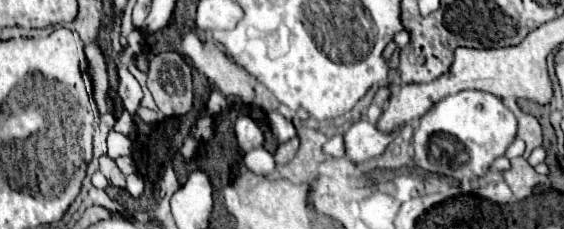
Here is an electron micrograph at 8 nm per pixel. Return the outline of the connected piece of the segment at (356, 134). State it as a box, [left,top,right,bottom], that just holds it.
[344,120,390,162]

